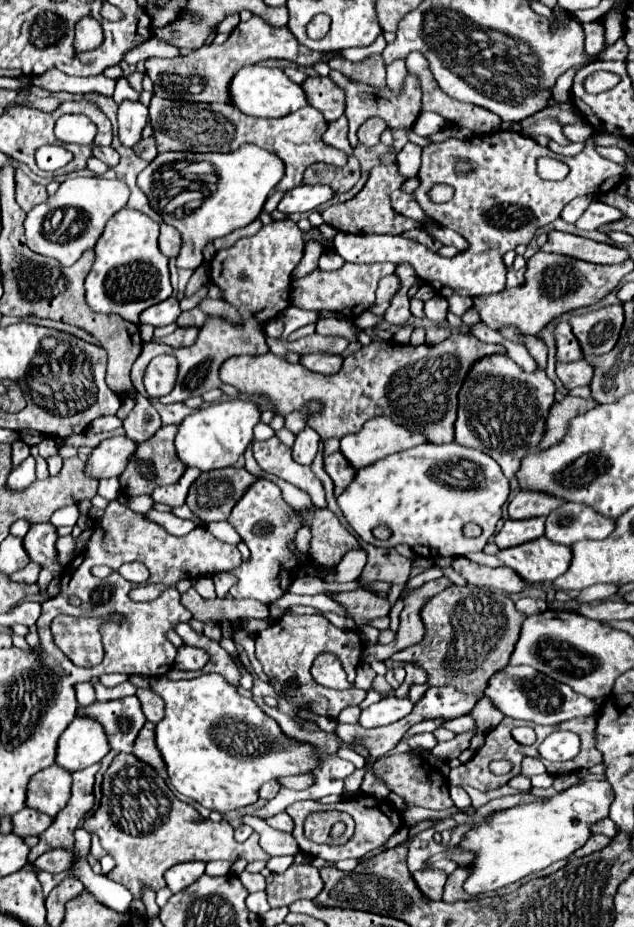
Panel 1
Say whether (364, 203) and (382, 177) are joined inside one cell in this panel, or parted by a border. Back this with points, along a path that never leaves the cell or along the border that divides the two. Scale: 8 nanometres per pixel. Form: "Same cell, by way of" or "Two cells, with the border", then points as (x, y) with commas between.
Same cell, by way of (373, 188)

